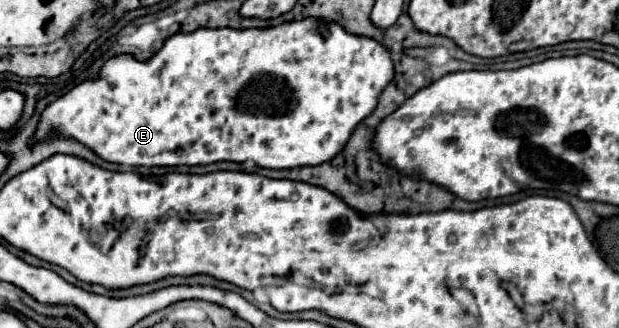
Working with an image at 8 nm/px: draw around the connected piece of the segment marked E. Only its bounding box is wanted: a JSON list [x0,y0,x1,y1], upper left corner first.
[30,17,394,169]

